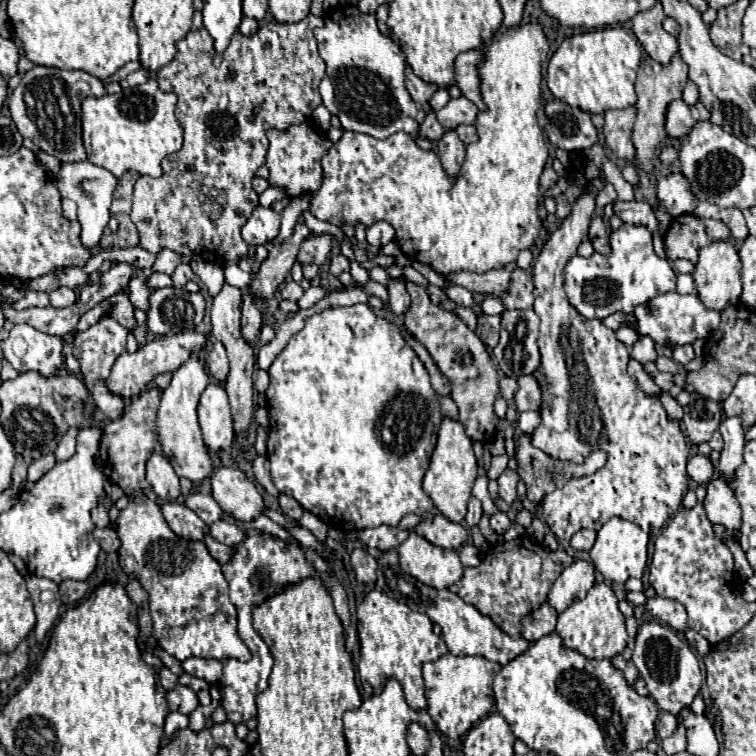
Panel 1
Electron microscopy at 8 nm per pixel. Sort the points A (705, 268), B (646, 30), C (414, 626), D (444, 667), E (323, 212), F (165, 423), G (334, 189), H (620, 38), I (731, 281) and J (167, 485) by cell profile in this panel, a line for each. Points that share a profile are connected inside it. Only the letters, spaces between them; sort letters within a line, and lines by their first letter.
A I
B
C
D
E G
F
H
J

